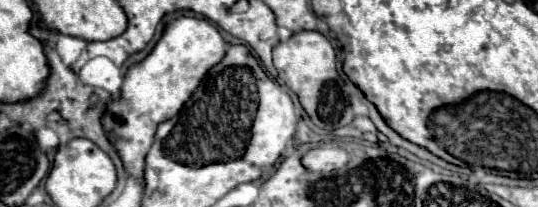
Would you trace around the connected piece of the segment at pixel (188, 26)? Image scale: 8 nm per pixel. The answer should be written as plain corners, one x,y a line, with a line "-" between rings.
179,17
167,25
155,49
127,71
121,99
109,105
109,111
103,115
103,127
109,141
117,147
127,173
135,175
141,185
145,155
155,139
157,125
179,113
207,71
223,59
223,53
227,53
227,43
217,27
207,19

